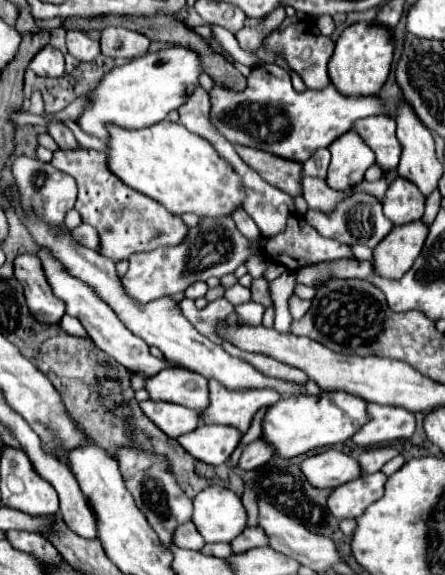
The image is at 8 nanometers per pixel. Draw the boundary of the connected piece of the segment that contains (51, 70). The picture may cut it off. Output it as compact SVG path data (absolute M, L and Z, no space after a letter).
M45 45L29 63L29 69L41 77L61 77L65 73L63 53L51 45Z

